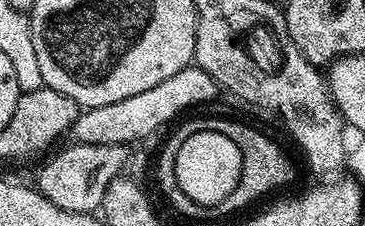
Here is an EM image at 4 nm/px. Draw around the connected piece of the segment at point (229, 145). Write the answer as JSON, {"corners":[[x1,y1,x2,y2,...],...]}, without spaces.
{"corners":[[217,131,189,132,184,142,177,144,176,187,194,203,219,207,236,190,242,175,242,151,237,143]]}

